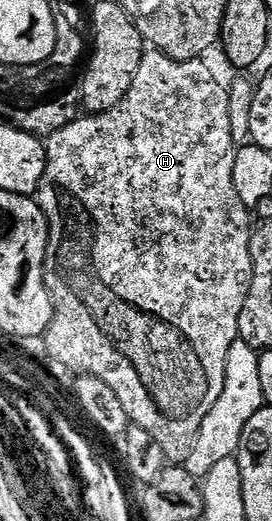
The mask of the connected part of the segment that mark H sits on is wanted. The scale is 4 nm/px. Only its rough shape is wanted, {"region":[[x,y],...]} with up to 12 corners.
{"region":[[144,51],[37,193],[187,461],[255,273],[230,94]]}

